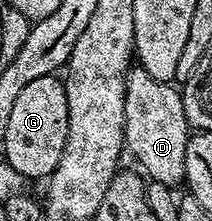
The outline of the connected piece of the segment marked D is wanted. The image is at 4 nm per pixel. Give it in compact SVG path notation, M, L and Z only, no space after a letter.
M138 64L133 65L124 79L124 144L127 153L136 157L137 164L141 166L139 169L151 181L179 187L178 184L184 182L186 144L190 137L181 91L172 82L154 80L154 76Z

